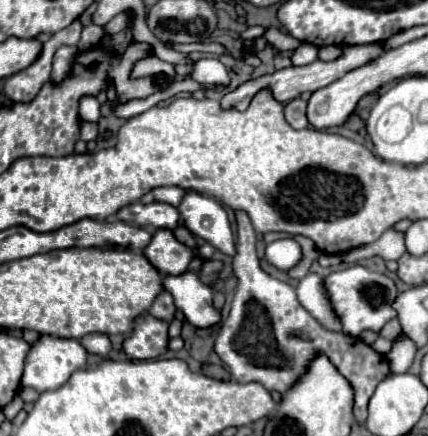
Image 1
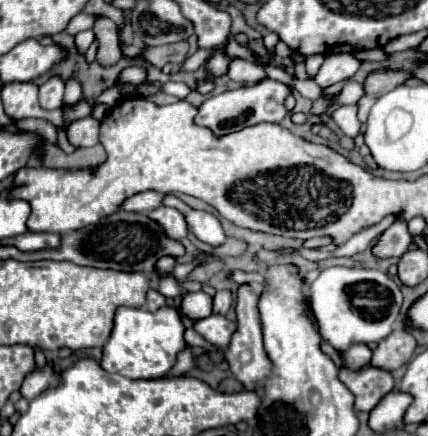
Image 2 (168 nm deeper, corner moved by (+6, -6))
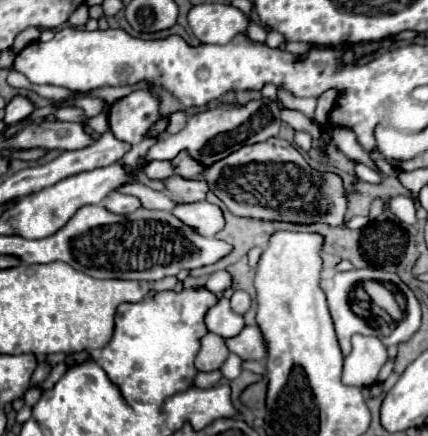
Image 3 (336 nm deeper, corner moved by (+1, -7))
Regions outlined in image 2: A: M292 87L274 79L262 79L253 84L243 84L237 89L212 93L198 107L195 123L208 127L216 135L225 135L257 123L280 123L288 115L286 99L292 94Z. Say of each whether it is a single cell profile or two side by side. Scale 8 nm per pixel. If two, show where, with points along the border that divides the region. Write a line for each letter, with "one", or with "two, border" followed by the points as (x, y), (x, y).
A: one

